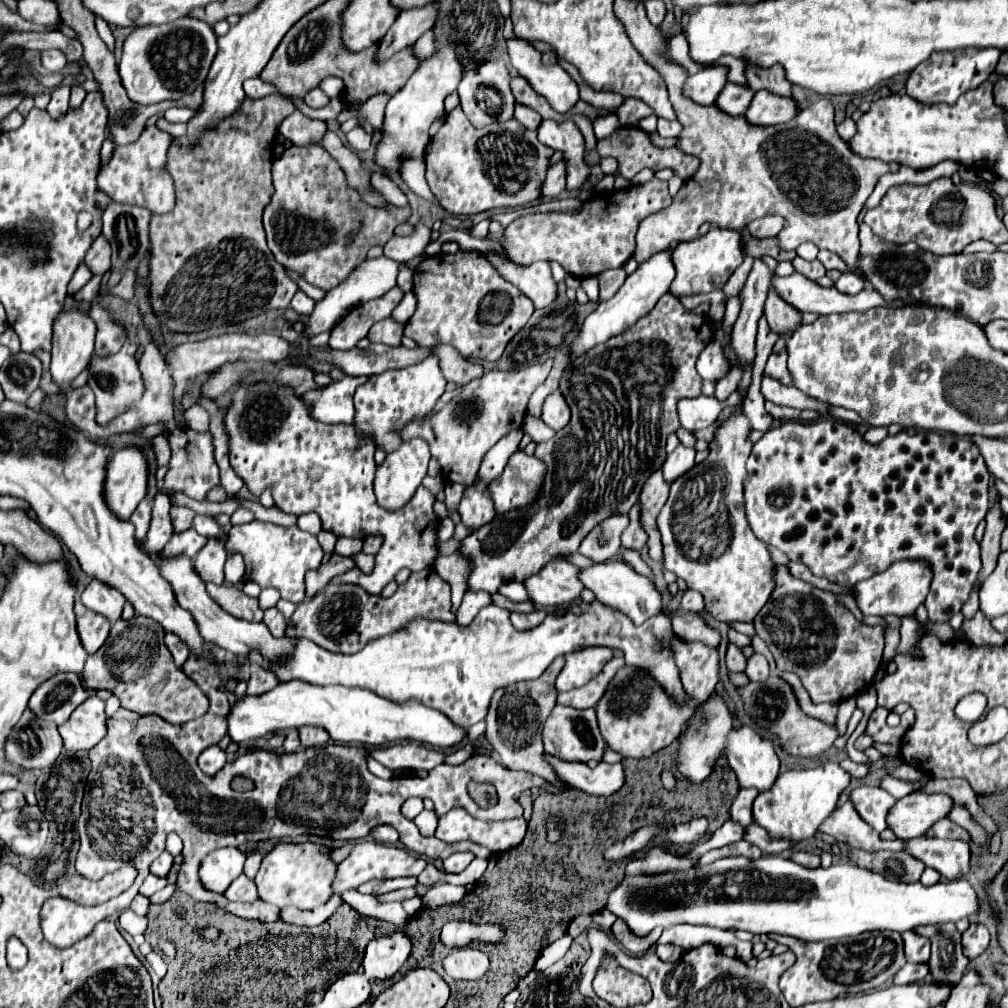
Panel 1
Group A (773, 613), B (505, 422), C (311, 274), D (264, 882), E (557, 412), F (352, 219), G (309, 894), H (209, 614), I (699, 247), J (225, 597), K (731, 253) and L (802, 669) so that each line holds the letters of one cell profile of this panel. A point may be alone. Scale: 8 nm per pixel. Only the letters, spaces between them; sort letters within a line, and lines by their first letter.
A L
B
C F
D G
E
H
I K
J

